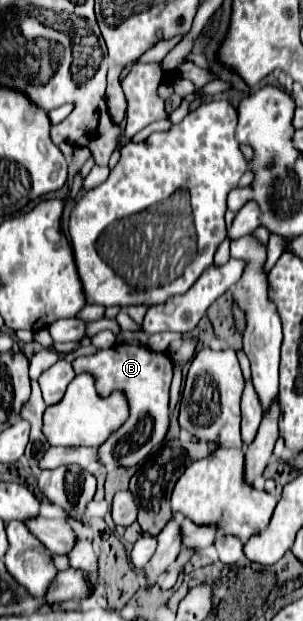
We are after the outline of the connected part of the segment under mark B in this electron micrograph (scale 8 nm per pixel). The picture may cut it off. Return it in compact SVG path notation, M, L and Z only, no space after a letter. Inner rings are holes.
M116 344L108 350L100 350L92 356L80 356L74 360L76 374L90 372L96 376L96 388L102 396L108 396L114 388L124 390L130 404L130 418L116 436L110 436L100 446L100 462L110 464L116 460L120 466L134 466L144 456L160 446L168 430L168 394L172 382L172 362L164 352L152 352L144 346Z

